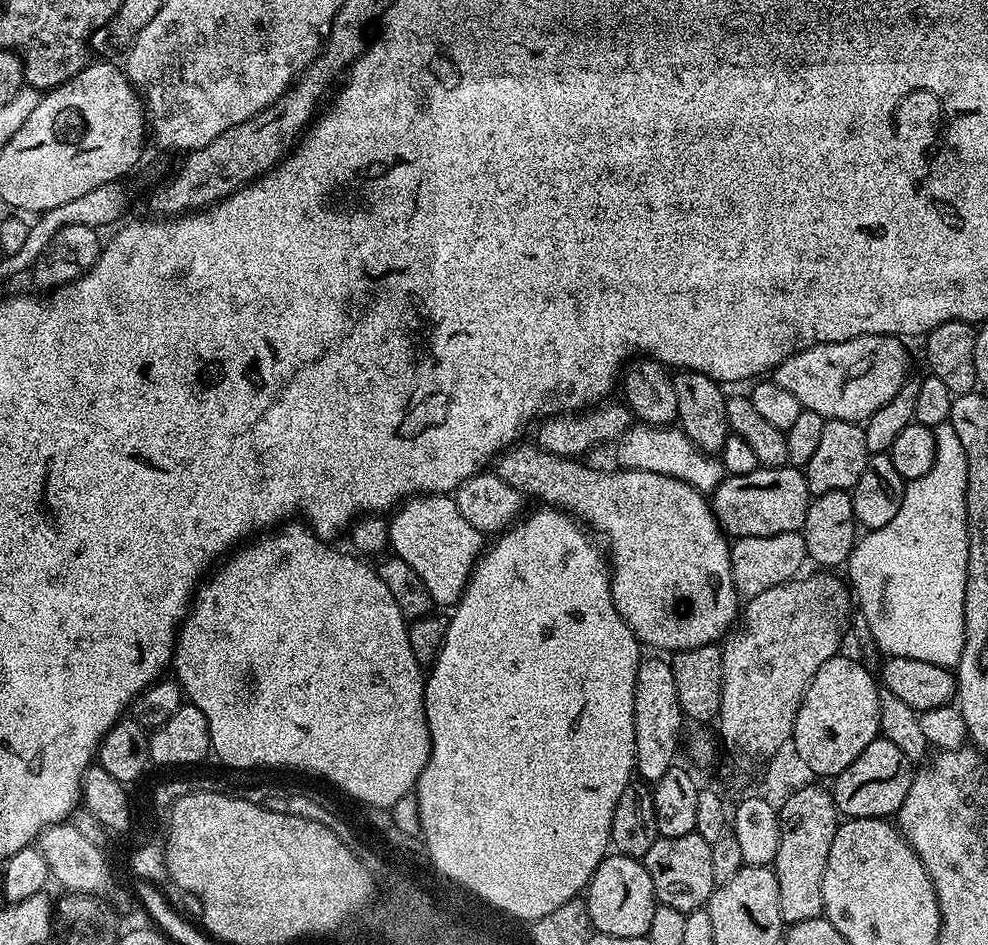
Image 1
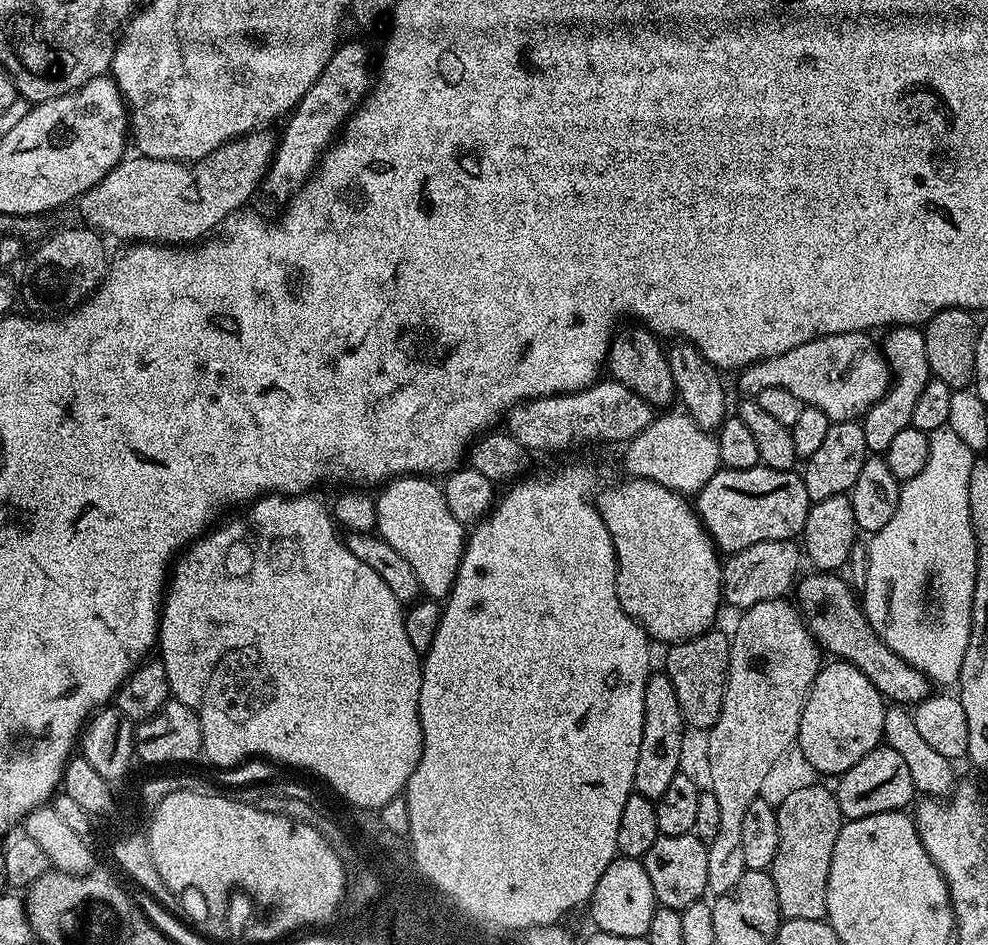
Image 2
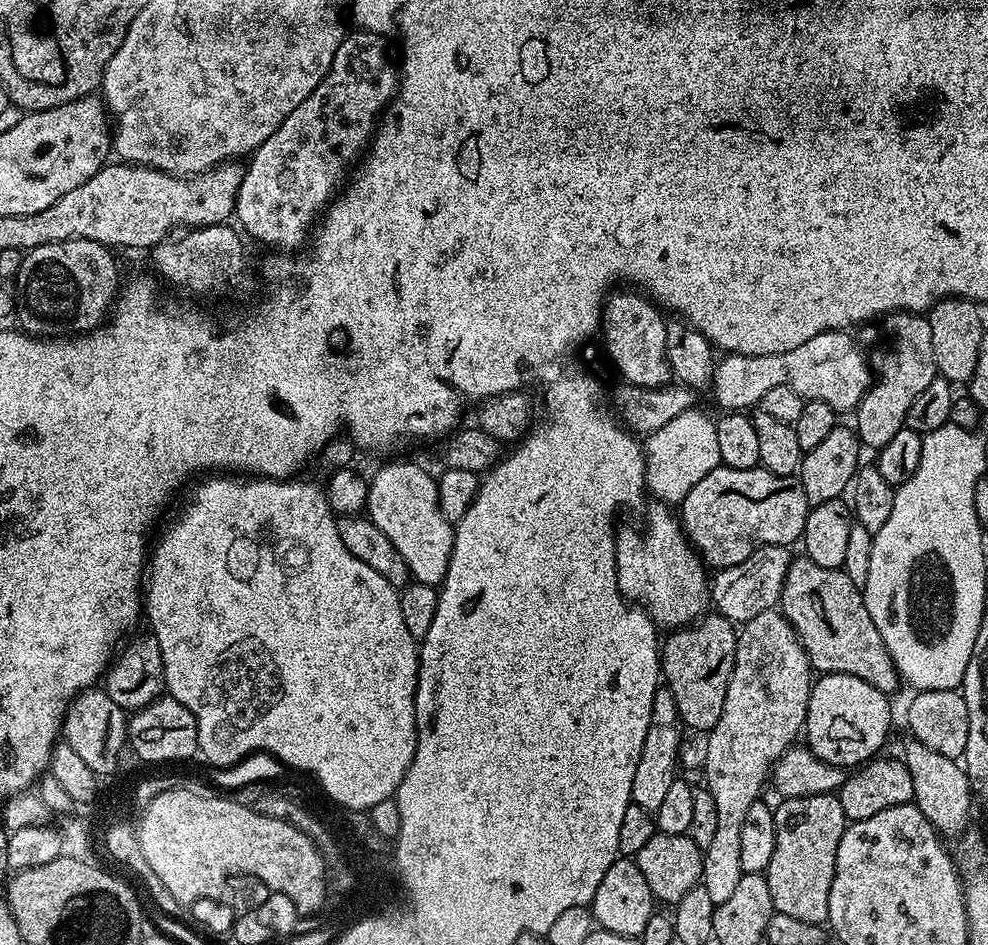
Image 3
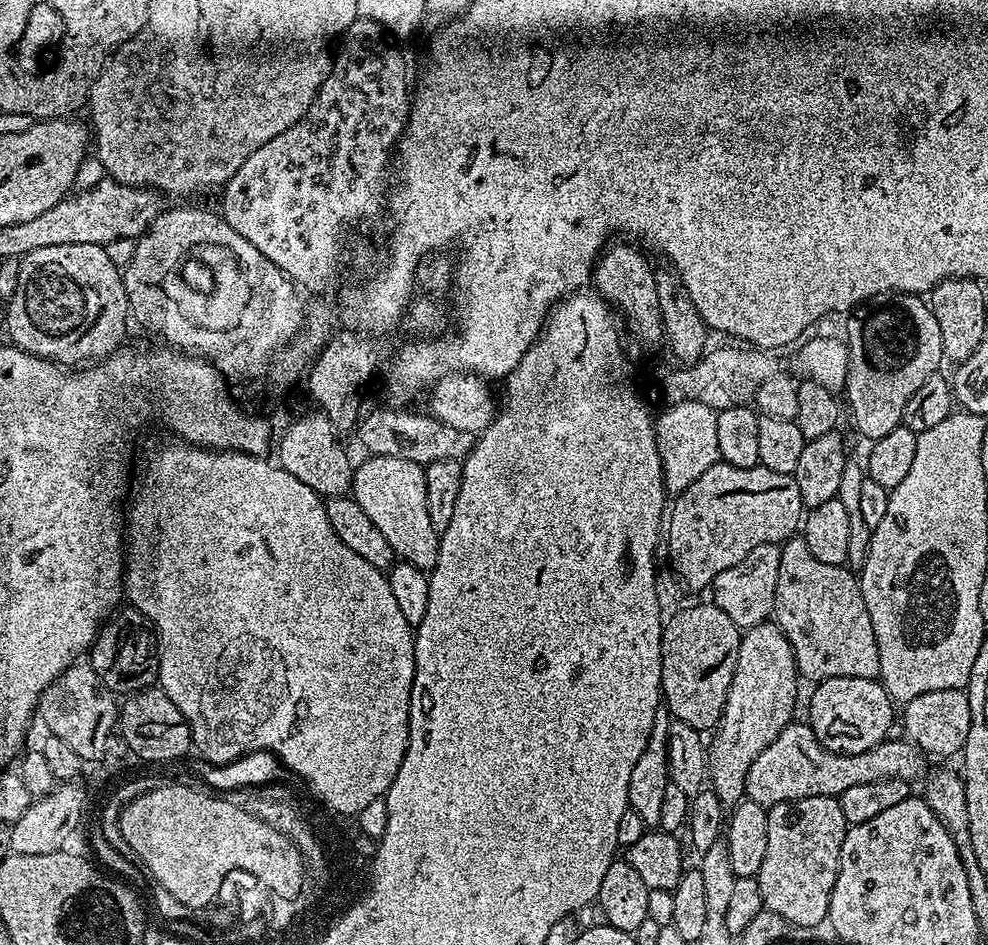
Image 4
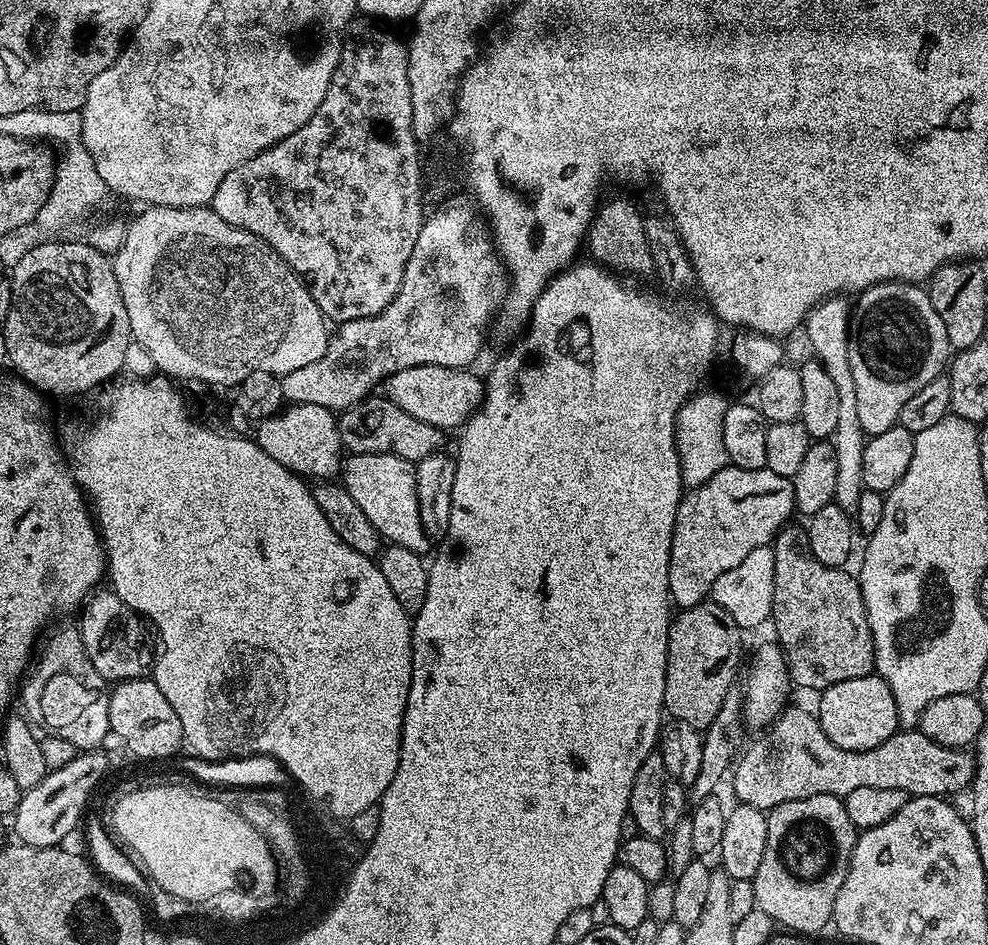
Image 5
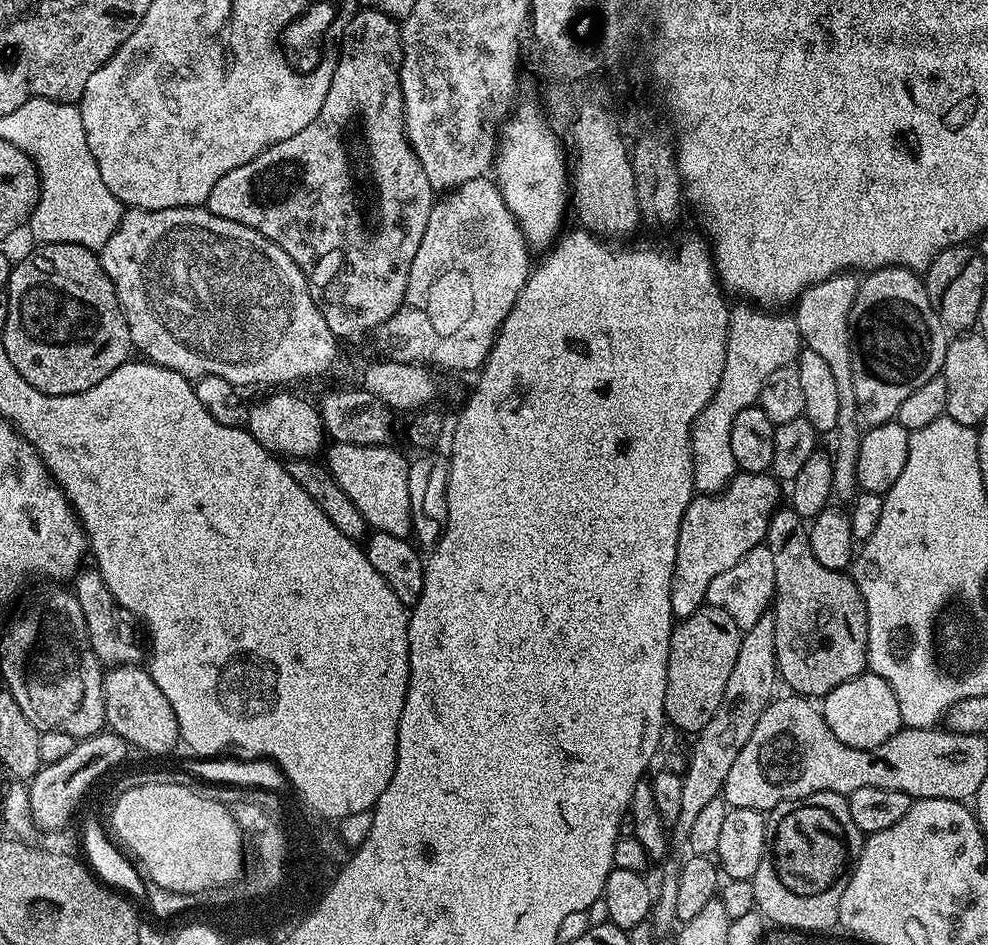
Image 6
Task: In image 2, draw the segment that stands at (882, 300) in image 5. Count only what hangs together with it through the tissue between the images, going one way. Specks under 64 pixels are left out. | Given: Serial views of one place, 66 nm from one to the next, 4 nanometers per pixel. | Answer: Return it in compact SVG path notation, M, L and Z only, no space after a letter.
M892 326L883 333L882 351L890 361L894 379L888 386L888 392L877 404L870 406L870 410L864 413L862 423L866 434L866 446L869 453L887 453L890 441L901 432L910 427L914 405L918 402L926 382L933 379L930 370L930 362L926 362L926 350L924 349L924 333L916 326Z

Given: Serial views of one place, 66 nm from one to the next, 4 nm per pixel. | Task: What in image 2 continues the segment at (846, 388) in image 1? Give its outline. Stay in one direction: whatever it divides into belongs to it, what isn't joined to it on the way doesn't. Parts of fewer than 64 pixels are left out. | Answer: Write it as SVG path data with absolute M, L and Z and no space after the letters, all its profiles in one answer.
M847 332L833 336L819 336L816 340L786 354L778 354L769 360L760 360L739 373L740 388L749 397L754 398L770 386L790 390L809 408L822 410L828 419L859 421L888 392L888 386L894 376L890 371L890 361L884 355L881 345L872 341L866 332Z

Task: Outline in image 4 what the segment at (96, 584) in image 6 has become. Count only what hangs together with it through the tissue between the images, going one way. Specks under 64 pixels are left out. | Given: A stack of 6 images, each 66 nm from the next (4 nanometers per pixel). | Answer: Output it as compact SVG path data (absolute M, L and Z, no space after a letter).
M124 606L109 616L107 621L100 625L100 633L90 645L91 652L90 663L93 670L109 692L117 697L133 696L135 692L153 687L160 679L158 641L148 621L137 608Z

